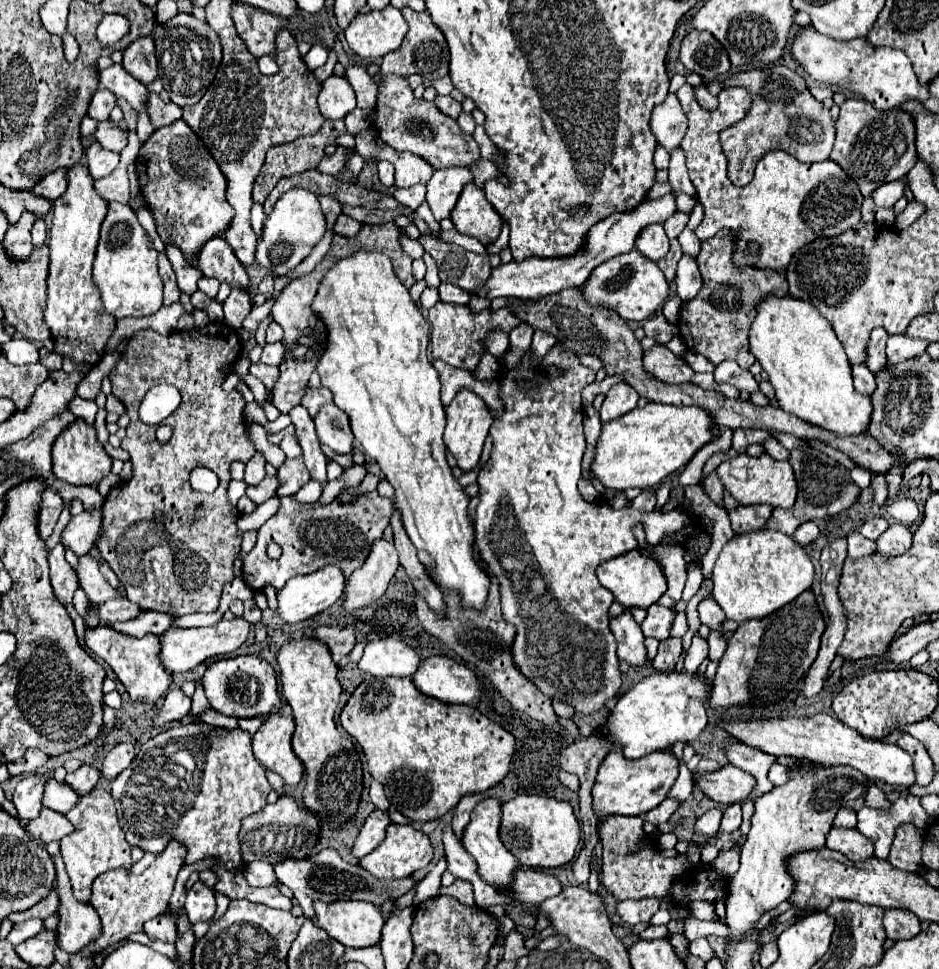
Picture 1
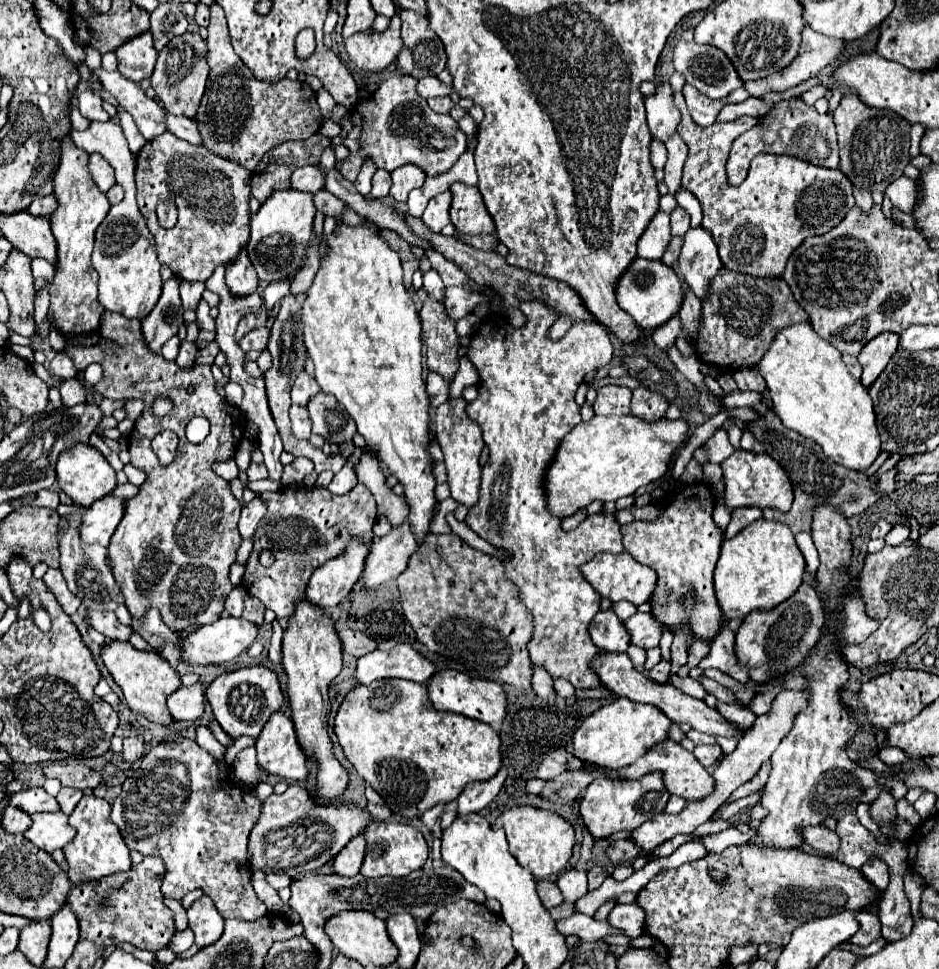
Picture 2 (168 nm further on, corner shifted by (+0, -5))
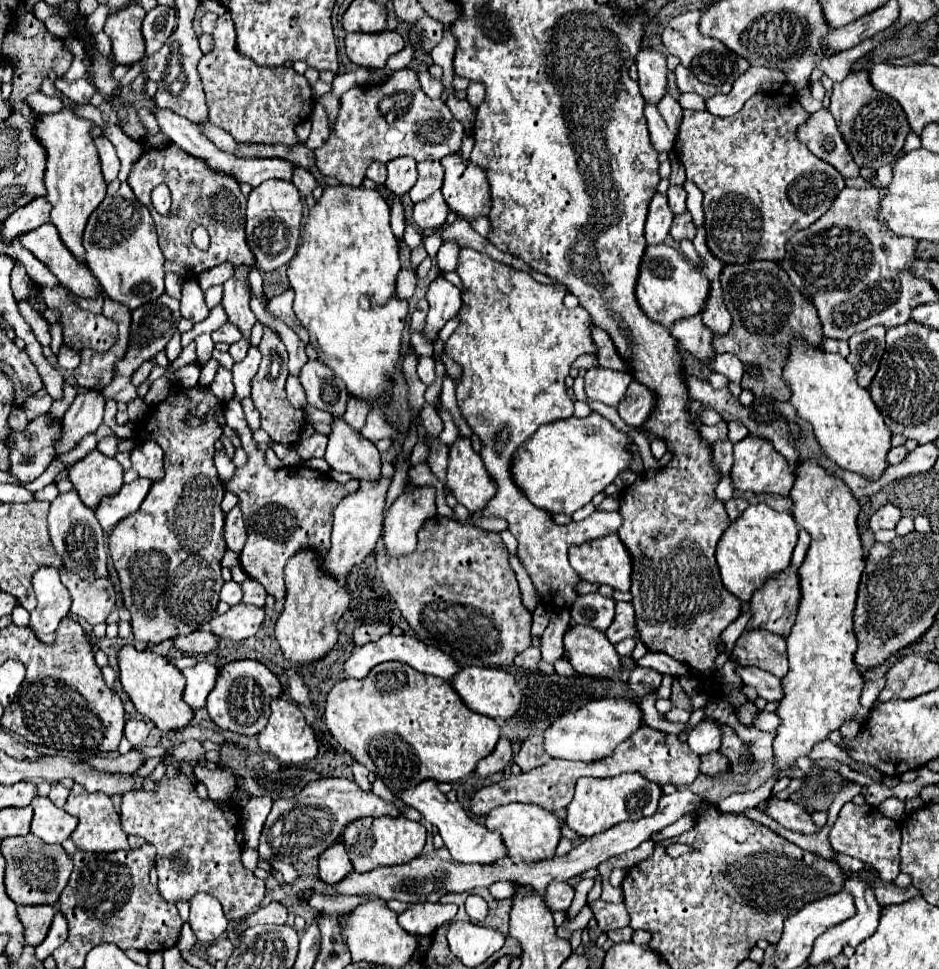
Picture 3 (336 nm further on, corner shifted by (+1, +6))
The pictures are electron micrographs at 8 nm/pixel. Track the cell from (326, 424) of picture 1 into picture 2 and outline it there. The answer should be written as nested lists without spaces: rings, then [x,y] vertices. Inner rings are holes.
[[[316,393],[308,401],[308,411],[312,419],[312,431],[322,435],[330,443],[348,441],[356,433],[354,419],[342,409],[342,405],[330,393]]]

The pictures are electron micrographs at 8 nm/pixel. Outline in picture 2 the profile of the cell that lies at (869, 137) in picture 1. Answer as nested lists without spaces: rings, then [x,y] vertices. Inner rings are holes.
[[[854,93],[842,97],[834,111],[834,123],[838,131],[842,173],[860,189],[884,193],[884,189],[904,173],[904,167],[910,161],[910,123],[894,111],[864,105]]]

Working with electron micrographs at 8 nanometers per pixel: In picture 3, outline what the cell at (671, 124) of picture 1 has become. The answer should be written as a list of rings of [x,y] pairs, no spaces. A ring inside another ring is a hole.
[[[645,50],[635,58],[639,70],[639,88],[647,104],[657,106],[667,94],[667,60],[655,50]]]

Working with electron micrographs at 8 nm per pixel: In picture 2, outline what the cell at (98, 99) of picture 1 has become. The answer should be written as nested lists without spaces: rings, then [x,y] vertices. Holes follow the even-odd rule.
[[[90,89],[80,91],[78,107],[80,107],[80,113],[90,121],[106,121],[106,119],[110,119],[110,115],[102,109],[102,99]]]

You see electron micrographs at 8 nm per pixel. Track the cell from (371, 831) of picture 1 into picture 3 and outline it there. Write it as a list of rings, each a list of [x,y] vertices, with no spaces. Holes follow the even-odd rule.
[[[335,842],[319,856],[319,878],[327,884],[339,882],[351,870],[353,864],[349,862],[349,856],[345,854],[345,846],[341,846],[341,842]]]

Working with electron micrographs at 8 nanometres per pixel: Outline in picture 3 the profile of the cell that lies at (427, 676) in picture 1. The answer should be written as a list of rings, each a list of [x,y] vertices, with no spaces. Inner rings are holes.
[[[465,666],[461,668],[451,680],[451,686],[455,688],[455,692],[459,694],[459,698],[463,700],[463,704],[483,716],[489,716],[497,722],[511,718],[521,702],[521,692],[517,688],[517,682],[513,678],[513,674],[501,670],[501,668],[479,668],[479,666]]]

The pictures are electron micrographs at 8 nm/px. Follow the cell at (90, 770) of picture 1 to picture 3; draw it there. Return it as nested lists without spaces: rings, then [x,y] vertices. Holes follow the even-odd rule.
[[[53,782],[53,784],[51,784],[49,798],[53,800],[53,804],[55,804],[57,808],[63,808],[63,806],[65,806],[67,796],[69,796],[69,788],[65,788],[65,786],[63,786],[63,784],[59,784],[59,782]]]

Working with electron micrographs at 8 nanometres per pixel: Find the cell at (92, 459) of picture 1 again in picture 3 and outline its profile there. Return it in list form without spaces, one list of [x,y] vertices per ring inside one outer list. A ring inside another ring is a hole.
[[[95,448],[69,468],[69,480],[83,504],[95,508],[103,496],[115,494],[123,486],[123,468]]]

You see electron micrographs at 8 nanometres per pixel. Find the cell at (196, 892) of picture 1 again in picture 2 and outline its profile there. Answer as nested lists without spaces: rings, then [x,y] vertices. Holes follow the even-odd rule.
[[[200,897],[192,903],[192,907],[188,909],[188,921],[192,933],[196,935],[194,943],[198,947],[212,945],[224,933],[224,919],[208,897]]]

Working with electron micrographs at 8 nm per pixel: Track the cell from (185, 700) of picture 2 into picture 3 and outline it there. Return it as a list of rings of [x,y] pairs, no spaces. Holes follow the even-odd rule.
[[[199,662],[193,668],[185,668],[183,676],[187,678],[187,686],[183,692],[183,702],[189,704],[193,710],[205,706],[205,698],[215,686],[217,680],[217,666],[209,662]]]

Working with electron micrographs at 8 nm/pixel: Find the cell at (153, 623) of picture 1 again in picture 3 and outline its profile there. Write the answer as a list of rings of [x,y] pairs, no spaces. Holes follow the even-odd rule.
[[[63,568],[61,582],[71,592],[71,598],[73,598],[71,612],[75,616],[87,620],[93,626],[107,620],[107,616],[111,614],[111,590],[113,590],[111,580],[87,582]]]

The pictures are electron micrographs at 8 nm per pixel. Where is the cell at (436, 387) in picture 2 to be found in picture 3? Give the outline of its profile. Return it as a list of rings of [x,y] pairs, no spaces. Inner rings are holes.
[[[421,358],[417,364],[417,374],[425,386],[431,386],[435,382],[435,360],[433,358]]]

